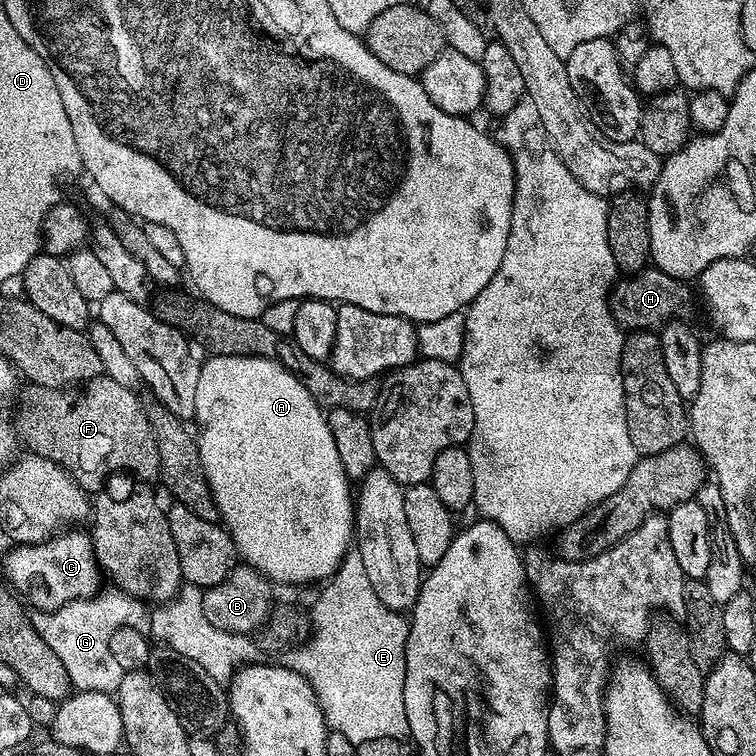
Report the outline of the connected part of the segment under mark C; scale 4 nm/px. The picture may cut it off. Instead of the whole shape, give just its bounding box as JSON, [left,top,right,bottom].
[5,530,102,612]

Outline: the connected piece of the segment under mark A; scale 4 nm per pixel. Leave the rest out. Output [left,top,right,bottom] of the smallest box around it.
[194,355,356,584]

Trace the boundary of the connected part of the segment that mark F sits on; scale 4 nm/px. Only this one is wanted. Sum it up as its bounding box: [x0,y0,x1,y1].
[22,374,161,494]

